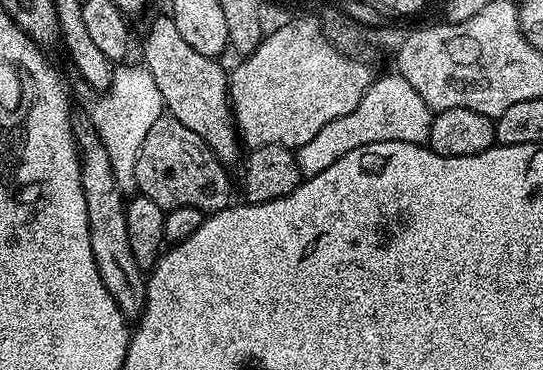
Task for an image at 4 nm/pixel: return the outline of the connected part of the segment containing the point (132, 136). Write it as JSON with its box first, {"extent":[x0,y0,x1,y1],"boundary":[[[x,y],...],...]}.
{"extent":[91,65,163,192],"boundary":[[[143,65],[118,66],[113,73],[113,86],[98,99],[101,100],[94,105],[93,115],[91,114],[92,125],[111,157],[113,176],[117,178],[122,192],[132,192],[137,186],[135,161],[139,157],[143,137],[147,137],[147,129],[151,129],[151,125],[155,125],[155,121],[163,117],[159,85],[155,85],[155,77],[151,77],[151,73]]]}

